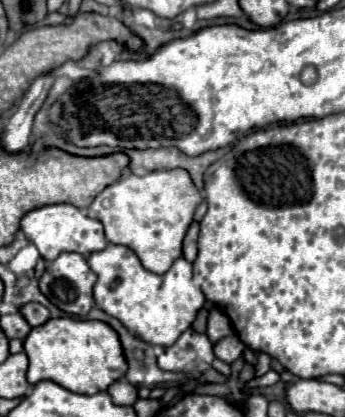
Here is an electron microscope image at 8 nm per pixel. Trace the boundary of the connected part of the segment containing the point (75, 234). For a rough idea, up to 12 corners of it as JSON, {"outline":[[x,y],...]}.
{"outline":[[73,204],[31,210],[21,230],[51,262],[107,248],[103,224]]}

